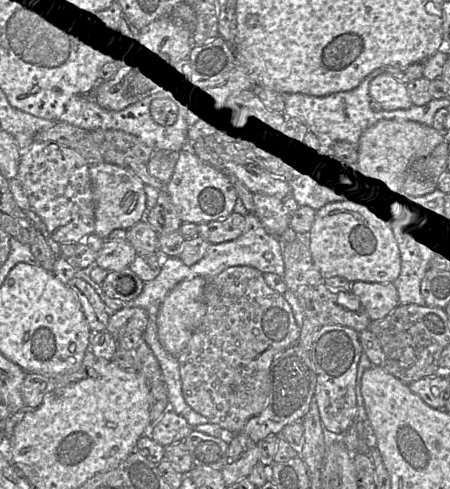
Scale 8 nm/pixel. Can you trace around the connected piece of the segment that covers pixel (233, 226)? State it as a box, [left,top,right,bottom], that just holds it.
[197,212,245,244]

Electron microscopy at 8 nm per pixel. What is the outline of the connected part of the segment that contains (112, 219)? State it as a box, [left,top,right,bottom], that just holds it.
[90,163,146,240]

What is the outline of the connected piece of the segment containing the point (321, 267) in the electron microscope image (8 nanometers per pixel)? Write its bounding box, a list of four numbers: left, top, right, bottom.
[307,200,401,283]

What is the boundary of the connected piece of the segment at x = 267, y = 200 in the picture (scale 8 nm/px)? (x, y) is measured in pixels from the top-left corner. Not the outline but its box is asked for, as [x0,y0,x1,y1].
[254,193,290,237]

